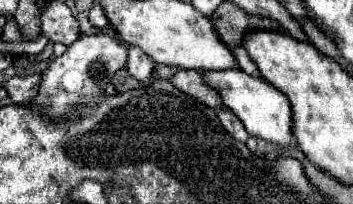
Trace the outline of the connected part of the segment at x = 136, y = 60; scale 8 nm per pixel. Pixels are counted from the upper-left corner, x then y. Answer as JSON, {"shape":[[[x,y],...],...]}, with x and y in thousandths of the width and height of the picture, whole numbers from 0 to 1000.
{"shape":[[[365,235],[365,294],[360,294],[360,343],[371,373],[382,373],[394,402],[416,402],[433,373],[439,343],[439,304],[411,275],[411,255],[399,255],[394,235]]]}

